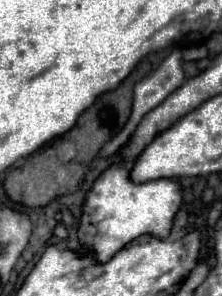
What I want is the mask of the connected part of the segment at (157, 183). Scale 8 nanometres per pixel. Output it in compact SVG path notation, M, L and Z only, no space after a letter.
M111 167L95 181L93 189L85 199L79 241L87 249L95 251L99 263L105 263L125 243L137 239L137 235L151 233L157 237L167 237L179 207L181 207L181 187L177 179L155 179L147 183L133 183L125 167Z

